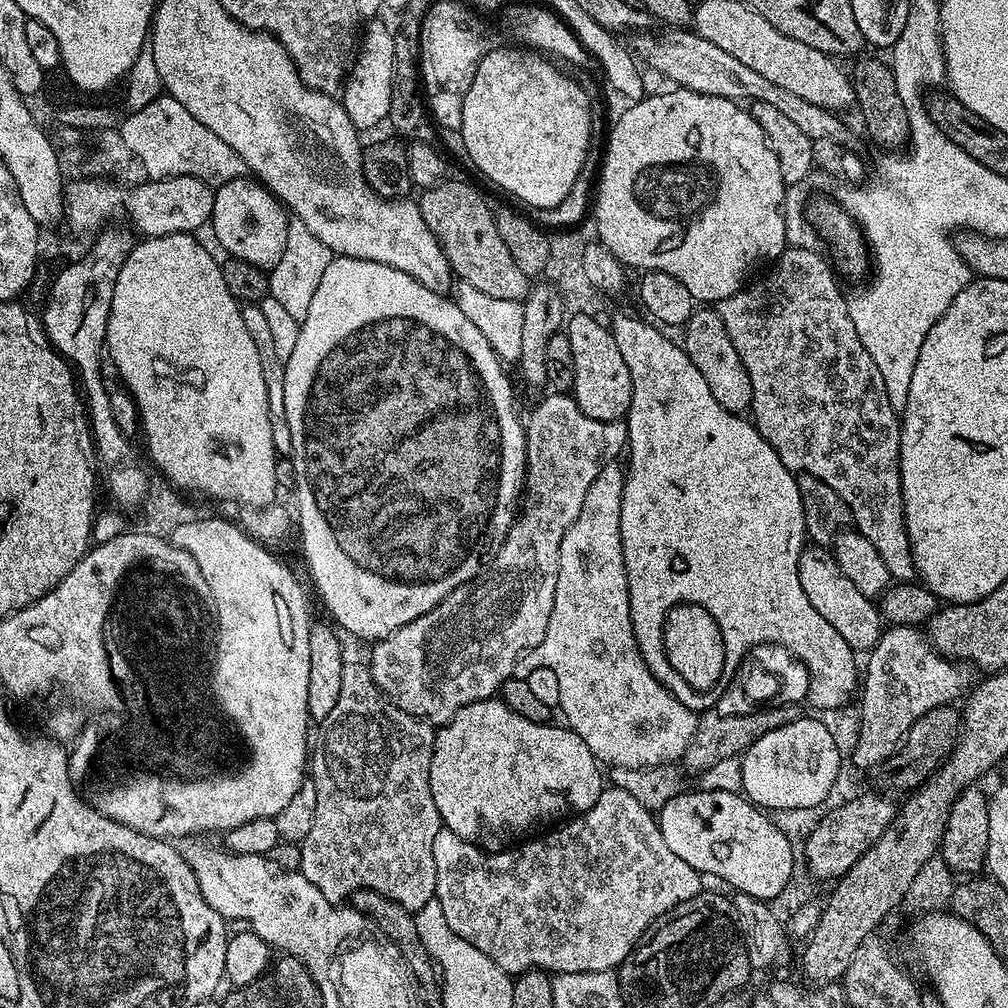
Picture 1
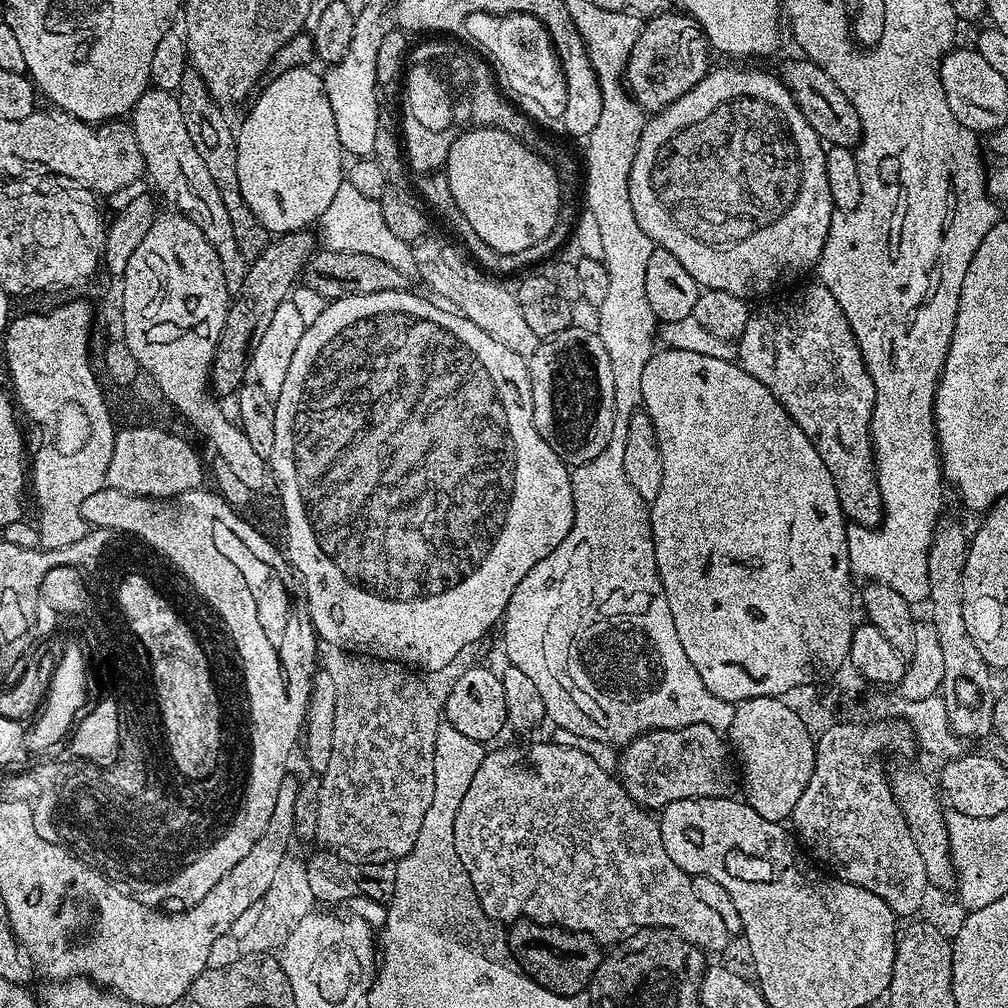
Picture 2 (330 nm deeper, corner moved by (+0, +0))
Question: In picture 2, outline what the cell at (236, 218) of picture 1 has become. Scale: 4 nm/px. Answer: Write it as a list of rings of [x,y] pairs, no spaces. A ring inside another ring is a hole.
[[[294,66],[289,72],[277,75],[277,80],[272,81],[260,97],[259,94],[255,97],[257,100],[240,128],[238,124],[236,149],[242,198],[269,234],[299,232],[315,225],[346,176],[346,156],[334,126],[334,110],[330,110],[321,73],[312,70],[308,66]]]

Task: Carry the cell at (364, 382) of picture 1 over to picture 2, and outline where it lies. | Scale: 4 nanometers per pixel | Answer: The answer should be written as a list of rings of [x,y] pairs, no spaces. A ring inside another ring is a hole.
[[[382,290],[378,294],[358,294],[325,303],[322,314],[305,327],[302,342],[298,342],[298,350],[290,362],[282,394],[275,400],[276,460],[270,465],[270,472],[280,472],[274,488],[282,494],[283,504],[288,504],[292,556],[296,556],[296,564],[304,568],[302,588],[308,595],[306,611],[317,637],[336,650],[378,660],[395,660],[397,664],[416,670],[425,668],[428,672],[440,672],[447,664],[454,663],[464,648],[501,623],[510,594],[518,590],[518,582],[570,534],[574,522],[569,465],[550,450],[546,438],[542,438],[534,426],[528,360],[490,338],[486,330],[474,326],[474,322],[459,312],[436,304],[415,296],[412,290]]]

